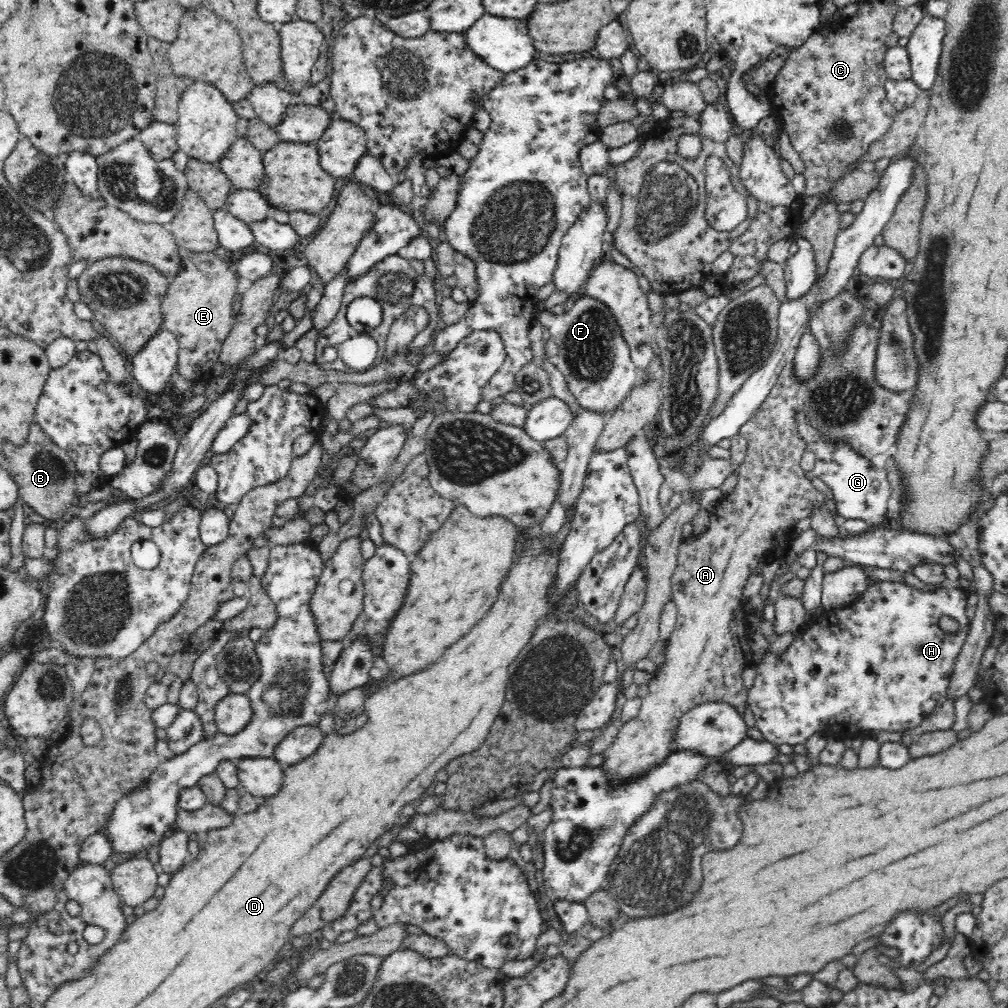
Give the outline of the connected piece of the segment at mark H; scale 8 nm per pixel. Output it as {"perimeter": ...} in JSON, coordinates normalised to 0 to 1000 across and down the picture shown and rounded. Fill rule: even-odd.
{"perimeter":[[[869,576],[866,581],[859,585],[849,597],[837,604],[818,605],[813,612],[808,615],[808,619],[804,621],[800,627],[791,630],[784,641],[780,644],[775,654],[770,650],[762,647],[756,655],[756,659],[751,662],[751,670],[748,680],[741,688],[741,698],[744,706],[748,709],[749,720],[752,726],[756,728],[760,736],[769,738],[771,741],[776,738],[782,740],[790,740],[790,738],[799,738],[802,731],[808,727],[814,728],[819,724],[839,724],[845,725],[848,729],[854,728],[859,724],[877,724],[877,726],[897,726],[905,723],[913,718],[919,710],[927,702],[933,701],[939,694],[940,679],[942,679],[943,667],[946,654],[952,647],[959,630],[960,616],[958,612],[958,589],[951,583],[947,585],[931,584],[928,587],[916,587],[909,583],[893,579],[893,577],[875,577]],[[934,611],[940,611],[945,613],[952,621],[948,627],[944,629],[938,629],[933,622],[931,622]]]}

